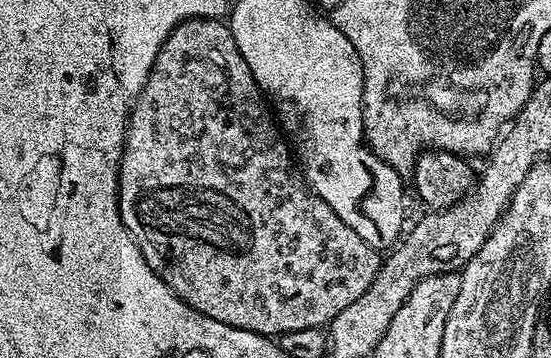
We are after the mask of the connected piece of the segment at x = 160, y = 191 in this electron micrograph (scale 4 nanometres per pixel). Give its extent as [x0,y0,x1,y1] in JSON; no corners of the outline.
[120,17,382,338]

